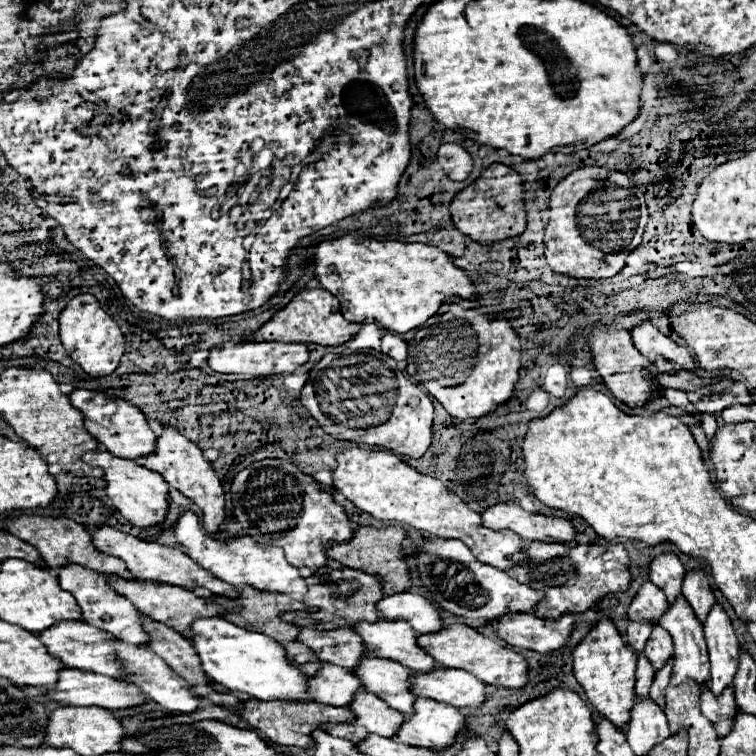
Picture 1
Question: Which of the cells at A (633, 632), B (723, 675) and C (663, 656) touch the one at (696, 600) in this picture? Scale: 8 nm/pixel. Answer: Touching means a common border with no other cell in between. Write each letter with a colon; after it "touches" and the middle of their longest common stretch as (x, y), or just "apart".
A: apart
B: touches (708, 614)
C: apart

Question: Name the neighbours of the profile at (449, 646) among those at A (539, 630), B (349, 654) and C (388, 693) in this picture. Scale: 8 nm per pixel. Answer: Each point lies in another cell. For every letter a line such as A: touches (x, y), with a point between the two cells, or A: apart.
A: touches (507, 645)
B: apart
C: apart

